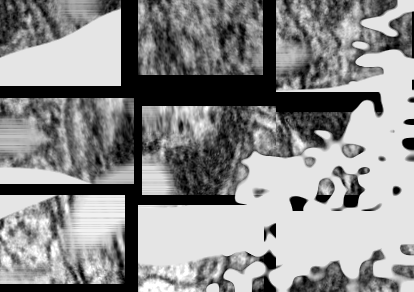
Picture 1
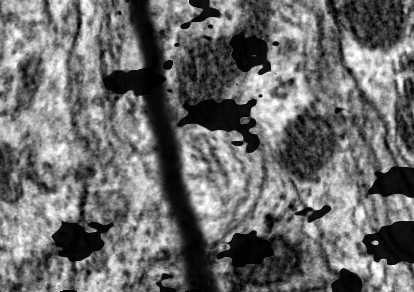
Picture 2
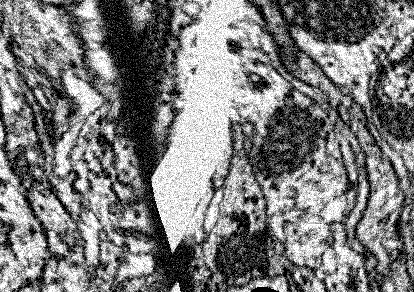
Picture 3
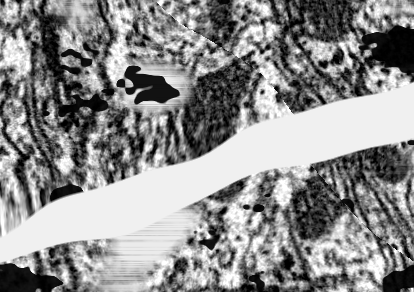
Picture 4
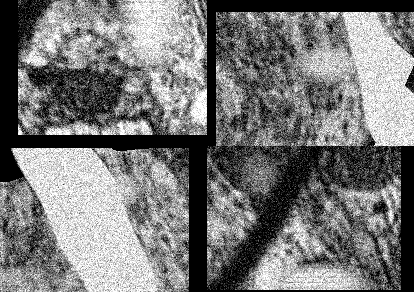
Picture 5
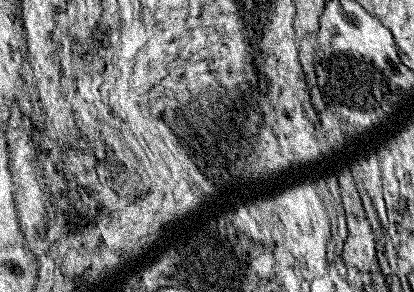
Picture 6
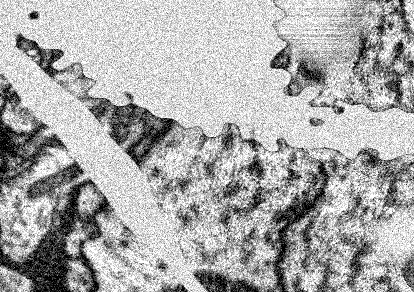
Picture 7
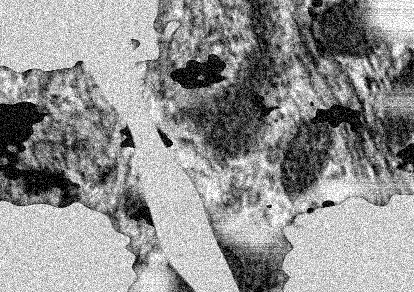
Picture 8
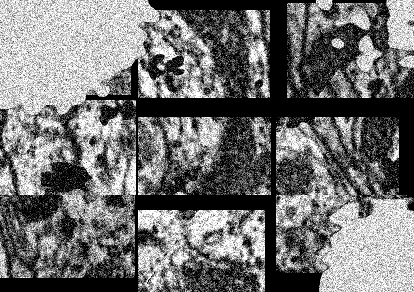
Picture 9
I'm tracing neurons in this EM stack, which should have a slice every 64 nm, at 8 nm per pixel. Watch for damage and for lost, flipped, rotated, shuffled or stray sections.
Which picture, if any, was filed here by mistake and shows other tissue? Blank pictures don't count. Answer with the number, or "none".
7

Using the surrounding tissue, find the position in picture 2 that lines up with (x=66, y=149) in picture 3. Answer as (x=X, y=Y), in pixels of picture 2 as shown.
(x=127, y=106)

